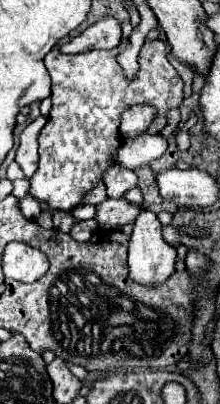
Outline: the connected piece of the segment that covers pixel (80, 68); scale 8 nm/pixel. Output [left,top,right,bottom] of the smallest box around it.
[29,40,183,210]

